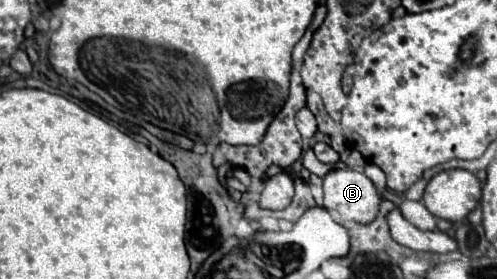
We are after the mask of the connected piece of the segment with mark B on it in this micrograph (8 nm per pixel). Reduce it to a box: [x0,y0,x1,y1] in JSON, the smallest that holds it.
[323,170,379,224]

